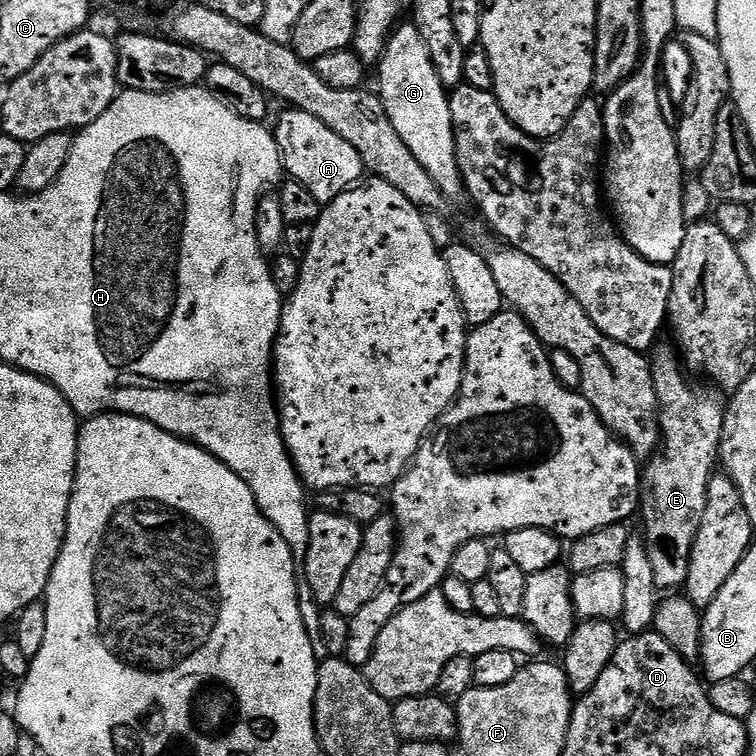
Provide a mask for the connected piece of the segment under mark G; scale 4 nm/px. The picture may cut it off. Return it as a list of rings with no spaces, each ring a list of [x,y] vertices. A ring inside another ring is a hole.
[[[401,23],[388,37],[388,47],[380,58],[378,71],[378,95],[386,114],[390,114],[390,122],[394,122],[394,130],[398,130],[402,142],[410,146],[410,154],[418,158],[418,163],[430,178],[434,178],[438,190],[442,190],[448,201],[465,199],[464,176],[456,157],[449,93],[438,78],[434,62],[430,62],[430,50],[426,50],[426,42],[422,42],[422,34],[418,34],[415,24]]]

